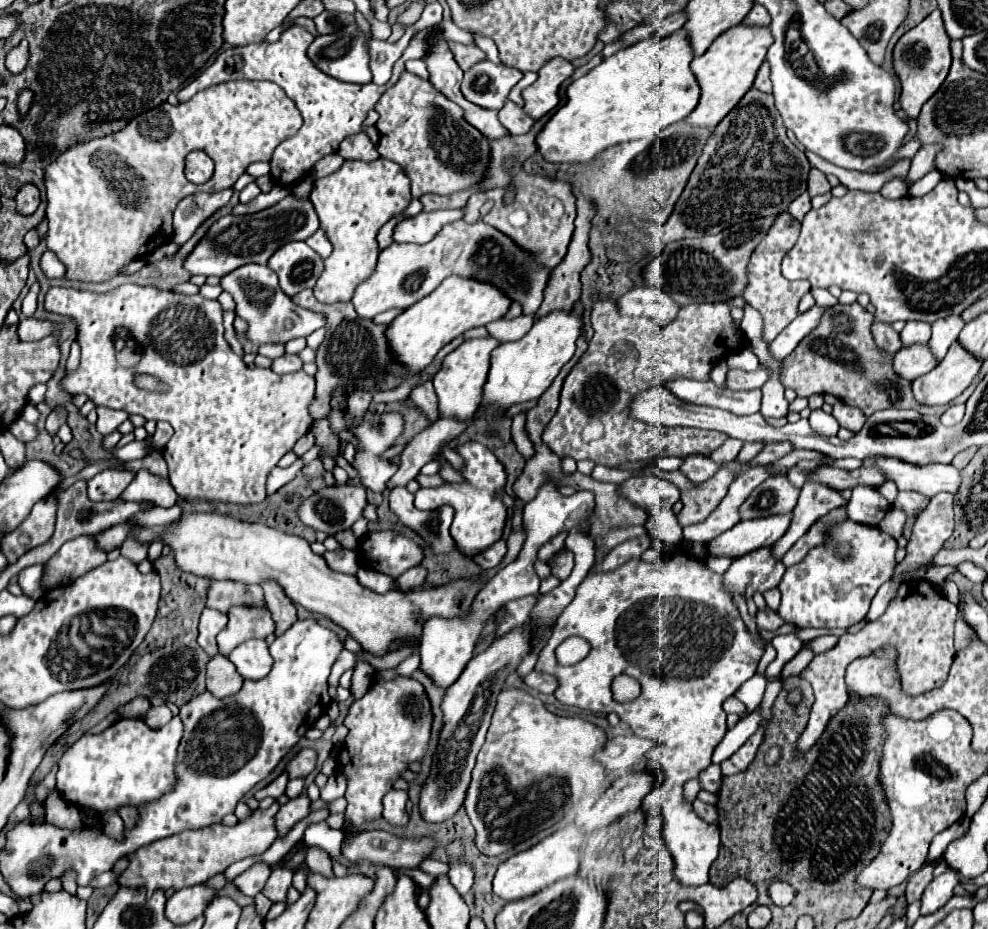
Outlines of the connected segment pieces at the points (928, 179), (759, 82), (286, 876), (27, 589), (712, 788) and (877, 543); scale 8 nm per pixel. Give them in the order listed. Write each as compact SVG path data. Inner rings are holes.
M935 169L923 178L913 183L909 189L909 195L913 197L921 197L930 192L941 180L941 173Z
M763 64L757 72L757 78L755 78L755 84L753 84L757 90L761 92L771 92L771 80L769 80L769 64Z
M275 866L265 888L261 890L271 902L285 902L287 898L287 890L291 888L291 866Z
M35 564L24 568L18 575L18 583L26 596L37 601L43 596L42 589L40 589L40 581L43 575L44 565Z
M711 764L709 768L705 768L705 772L701 772L701 786L707 792L717 792L721 788L723 782L723 774L721 774L721 766Z
M851 520L829 526L825 542L809 550L809 564L801 562L799 566L795 564L787 568L778 586L781 593L778 614L799 628L849 628L861 622L869 612L871 600L879 590L879 586L893 576L893 570L897 566L895 552L897 552L897 542L875 526L857 524Z

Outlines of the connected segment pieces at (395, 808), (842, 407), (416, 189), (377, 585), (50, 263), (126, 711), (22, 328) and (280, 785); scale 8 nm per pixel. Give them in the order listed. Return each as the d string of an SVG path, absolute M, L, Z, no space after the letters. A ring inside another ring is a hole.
M389 790L383 798L383 818L393 826L405 826L409 822L405 802L407 802L405 790Z
M837 402L833 406L833 416L837 418L837 422L841 424L841 428L847 428L851 432L859 432L865 424L865 414L859 410L859 408L853 408L853 406L847 406L843 402Z
M403 72L401 80L379 98L375 110L381 114L375 124L381 136L377 150L383 158L403 166L411 178L413 198L459 192L483 178L485 162L489 162L489 140L465 124L461 108L441 96L431 82ZM417 94L421 94L421 106L413 102Z
M359 568L359 572L355 576L361 586L371 588L373 592L379 592L379 594L385 594L389 590L397 590L397 582L391 576L385 576L381 572L373 572L371 568Z
M41 260L41 268L47 274L47 278L63 278L65 268L59 260Z
M138 697L119 707L117 712L123 718L144 718L150 707L148 698Z
M25 318L17 326L17 336L19 336L21 342L37 342L37 340L43 340L45 336L49 336L51 330L53 330L51 322Z
M281 774L281 776L275 778L269 786L265 786L263 790L257 790L257 792L255 792L255 798L257 798L257 800L263 800L263 798L267 798L267 796L279 798L279 796L285 794L285 784L287 784L287 774Z

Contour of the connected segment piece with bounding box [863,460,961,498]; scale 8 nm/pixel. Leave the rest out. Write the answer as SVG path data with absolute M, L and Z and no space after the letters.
M865 460L863 464L877 464L899 490L913 490L929 498L939 492L955 494L961 486L961 474L951 464L933 464L933 468L913 468L913 464L901 464L901 460Z

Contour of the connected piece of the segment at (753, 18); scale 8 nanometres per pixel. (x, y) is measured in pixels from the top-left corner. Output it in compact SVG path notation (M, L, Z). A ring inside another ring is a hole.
M753 4L751 12L747 14L747 18L745 18L743 22L751 24L751 26L769 26L769 20L771 20L771 16L769 16L769 12L765 10L765 6Z

